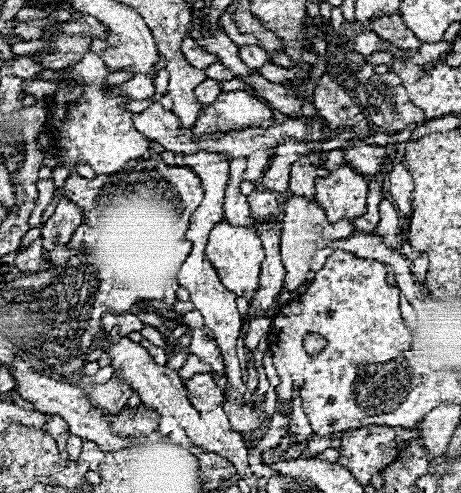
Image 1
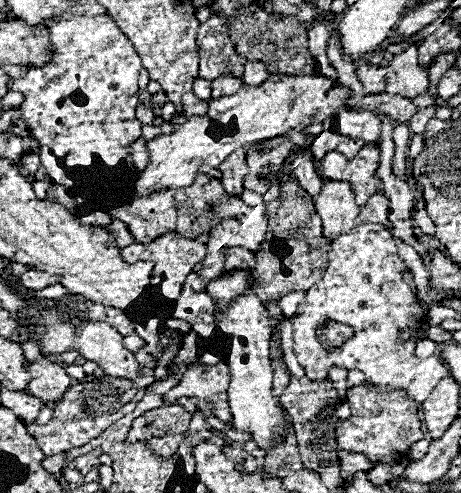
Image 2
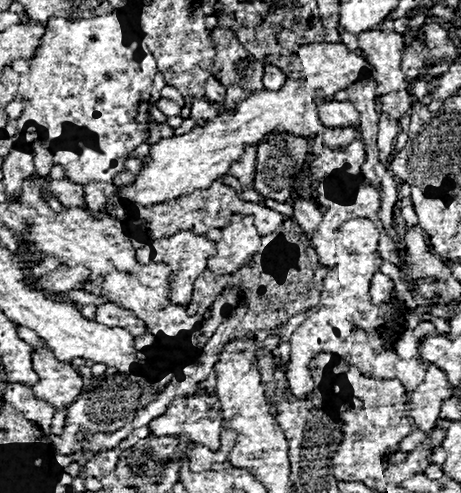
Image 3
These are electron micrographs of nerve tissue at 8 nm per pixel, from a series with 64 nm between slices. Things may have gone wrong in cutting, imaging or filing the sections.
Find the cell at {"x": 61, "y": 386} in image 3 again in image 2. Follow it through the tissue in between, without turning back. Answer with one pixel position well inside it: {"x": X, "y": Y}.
{"x": 49, "y": 382}

